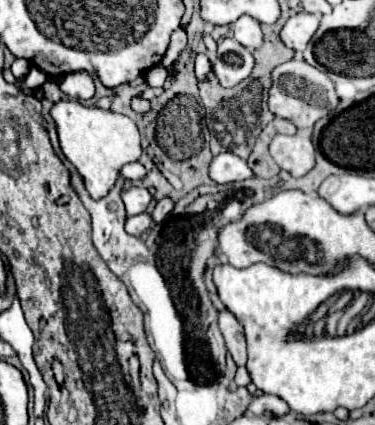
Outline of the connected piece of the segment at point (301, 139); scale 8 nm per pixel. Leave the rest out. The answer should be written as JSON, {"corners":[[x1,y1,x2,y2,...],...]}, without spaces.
{"corners":[[278,134,270,142,270,156,294,178,300,178,314,168,314,146,310,136]]}

